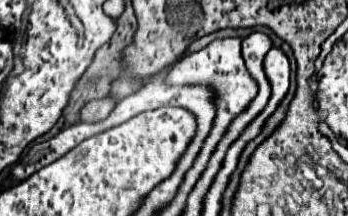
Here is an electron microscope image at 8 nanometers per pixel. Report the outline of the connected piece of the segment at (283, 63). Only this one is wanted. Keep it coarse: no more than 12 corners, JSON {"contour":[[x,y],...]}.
{"contour":[[273,46],[263,60],[271,82],[267,104],[277,106],[289,88],[289,60]]}

